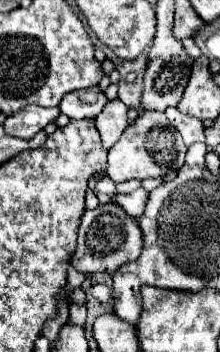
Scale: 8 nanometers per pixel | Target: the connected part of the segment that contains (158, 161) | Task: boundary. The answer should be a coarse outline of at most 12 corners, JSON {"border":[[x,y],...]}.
{"border":[[143,112],[109,150],[107,176],[161,178],[187,146],[163,112]]}

